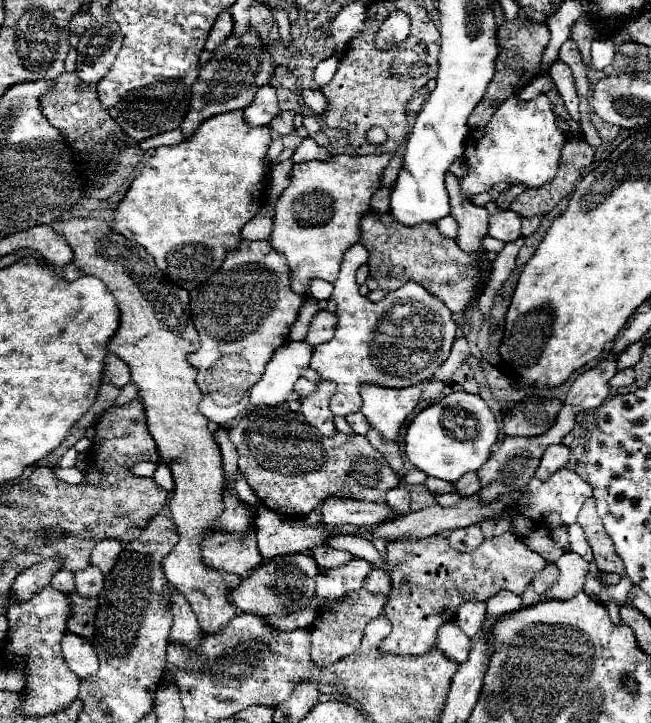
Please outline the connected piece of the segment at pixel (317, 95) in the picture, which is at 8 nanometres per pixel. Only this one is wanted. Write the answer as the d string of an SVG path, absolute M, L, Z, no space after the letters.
M304 89L302 99L304 99L306 107L318 117L322 117L328 111L328 99L324 97L324 93L320 93L320 89L316 89L316 91L314 89Z

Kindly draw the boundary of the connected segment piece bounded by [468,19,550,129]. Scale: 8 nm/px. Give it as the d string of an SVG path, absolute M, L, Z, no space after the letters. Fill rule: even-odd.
M518 19L512 21L512 23L504 23L498 27L498 33L496 33L496 43L500 45L500 53L496 57L496 73L492 77L492 81L488 83L488 91L484 93L480 105L476 105L474 109L474 115L470 115L468 119L468 127L472 129L478 129L478 127L484 127L492 113L496 111L496 107L506 101L508 97L516 95L524 85L528 85L536 75L538 75L538 67L540 67L540 59L542 59L542 53L546 49L550 41L550 31L546 25L542 23L520 23Z

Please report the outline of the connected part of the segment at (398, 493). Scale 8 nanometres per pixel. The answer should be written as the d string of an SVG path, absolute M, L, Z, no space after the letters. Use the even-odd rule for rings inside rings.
M396 487L386 493L388 505L396 509L396 513L408 513L410 511L410 493L404 487Z

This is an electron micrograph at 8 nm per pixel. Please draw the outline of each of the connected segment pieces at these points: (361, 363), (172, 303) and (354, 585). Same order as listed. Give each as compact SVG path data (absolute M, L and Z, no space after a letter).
M356 243L344 253L340 275L334 281L332 299L336 301L336 335L332 341L314 347L310 369L320 375L320 381L330 379L336 383L338 393L330 401L334 415L346 417L360 409L360 385L376 383L384 387L410 387L418 385L434 375L434 371L450 355L456 323L452 313L430 295L418 283L406 283L404 287L388 293L382 301L372 303L360 295L356 283L356 269L360 261L366 261L366 249Z
M74 217L56 221L52 229L62 233L74 251L72 263L62 269L62 279L74 281L82 275L94 275L104 281L118 303L120 325L108 343L108 351L130 367L132 383L138 387L138 397L144 403L148 429L158 445L160 459L170 465L176 483L170 511L180 541L164 557L162 567L168 583L190 603L202 631L216 633L236 615L230 593L242 579L206 567L200 555L200 539L212 531L212 521L224 509L222 489L226 475L218 443L206 427L208 419L198 411L202 393L196 385L196 369L186 361L186 355L198 349L188 291L170 285L144 247L112 231L102 219Z
M354 559L342 567L328 569L316 577L316 603L320 609L340 605L340 597L362 587L364 577L372 571L366 559Z

